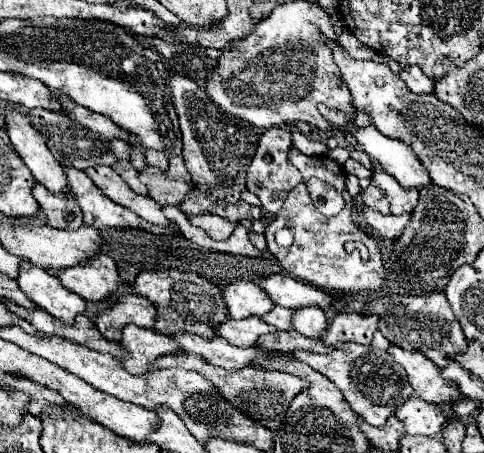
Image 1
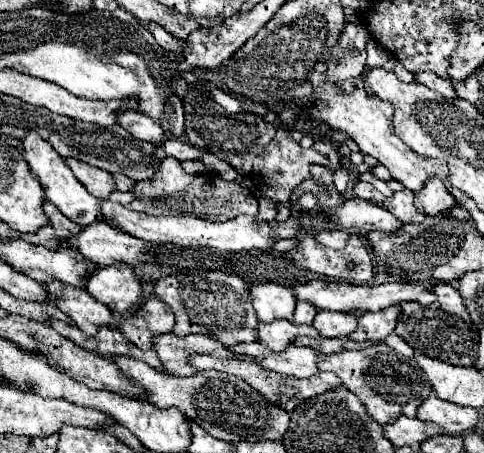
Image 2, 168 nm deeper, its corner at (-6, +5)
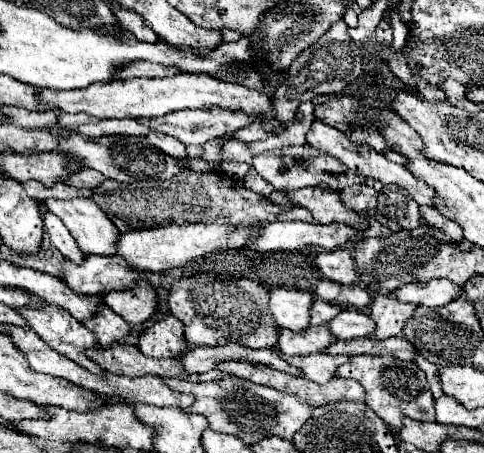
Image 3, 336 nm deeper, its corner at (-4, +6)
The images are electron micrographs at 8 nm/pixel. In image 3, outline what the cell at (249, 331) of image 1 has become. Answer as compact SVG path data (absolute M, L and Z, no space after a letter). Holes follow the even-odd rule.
M310 326L302 332L280 330L276 348L284 352L286 356L302 356L302 354L312 354L312 352L322 352L334 340L336 338L330 336L328 326L314 326L314 328Z

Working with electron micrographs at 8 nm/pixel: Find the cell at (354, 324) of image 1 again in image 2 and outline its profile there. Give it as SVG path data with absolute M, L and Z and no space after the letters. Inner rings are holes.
M388 307L378 313L364 313L358 319L358 329L348 335L352 341L374 341L380 343L384 341L396 327L396 319L400 315L400 307Z

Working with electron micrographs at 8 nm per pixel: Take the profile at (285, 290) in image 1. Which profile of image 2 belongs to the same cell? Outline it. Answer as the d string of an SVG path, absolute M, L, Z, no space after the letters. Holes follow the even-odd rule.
M310 281L306 285L296 285L294 287L296 299L300 301L310 301L318 309L324 311L382 311L384 307L392 307L404 301L418 301L422 305L428 305L436 301L436 293L418 285L418 283L382 283L378 287L370 285L352 285L352 283L326 283L326 281Z

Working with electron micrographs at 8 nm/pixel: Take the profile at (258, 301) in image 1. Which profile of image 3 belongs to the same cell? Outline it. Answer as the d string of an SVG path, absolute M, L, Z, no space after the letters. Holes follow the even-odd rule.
M272 288L268 300L268 312L280 328L290 328L294 332L304 330L310 320L312 294L302 290Z

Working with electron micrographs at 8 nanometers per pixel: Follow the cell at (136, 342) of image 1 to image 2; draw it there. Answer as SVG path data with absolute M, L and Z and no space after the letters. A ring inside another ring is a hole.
M172 333L158 335L154 337L154 347L164 369L170 375L176 377L188 377L194 375L198 369L190 365L190 357L194 353L204 353L204 355L214 355L214 357L240 357L234 351L230 351L224 343L210 339L208 335L186 335L186 337L176 337Z

